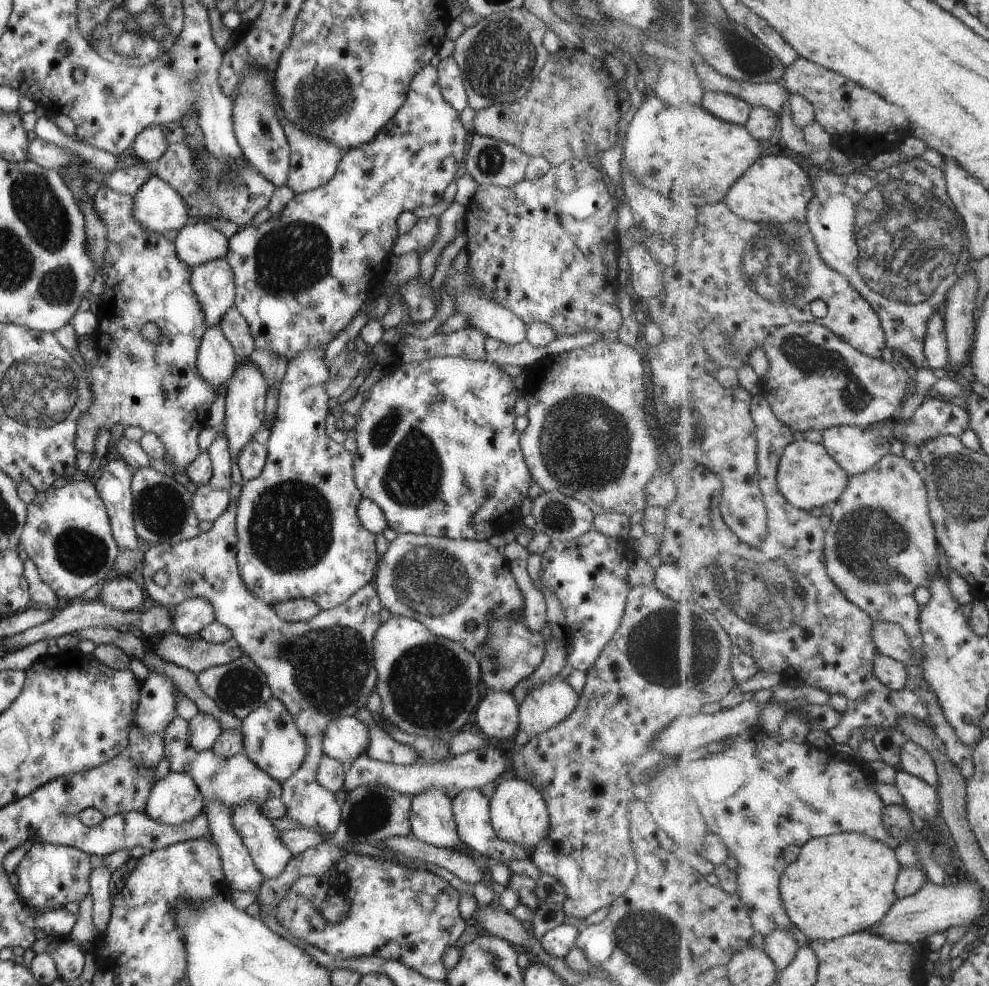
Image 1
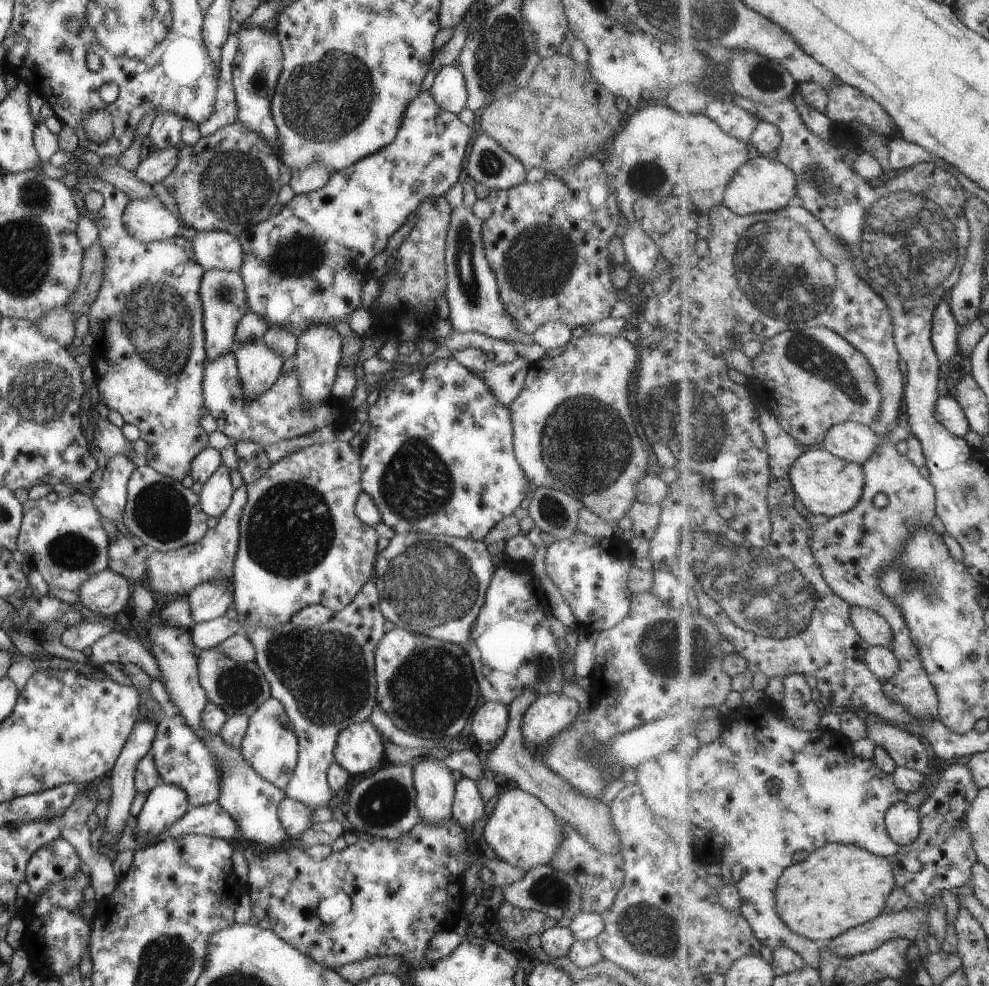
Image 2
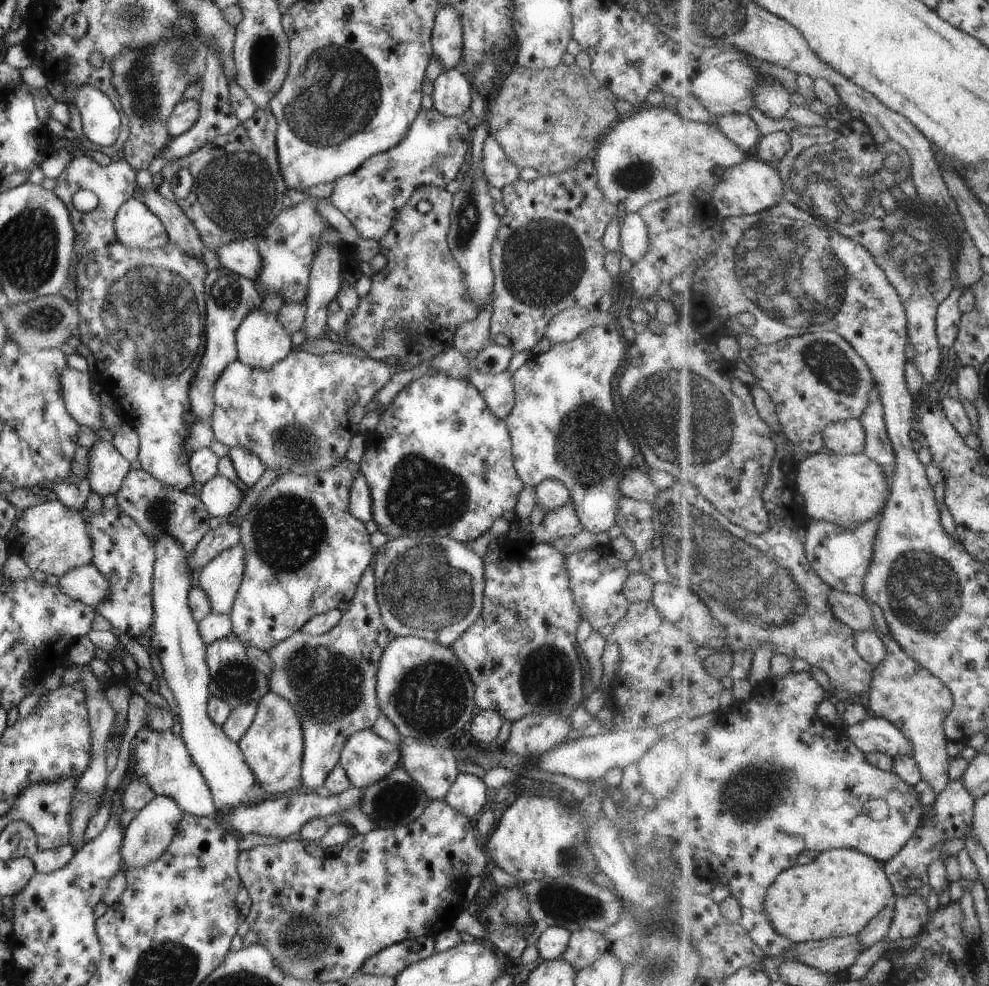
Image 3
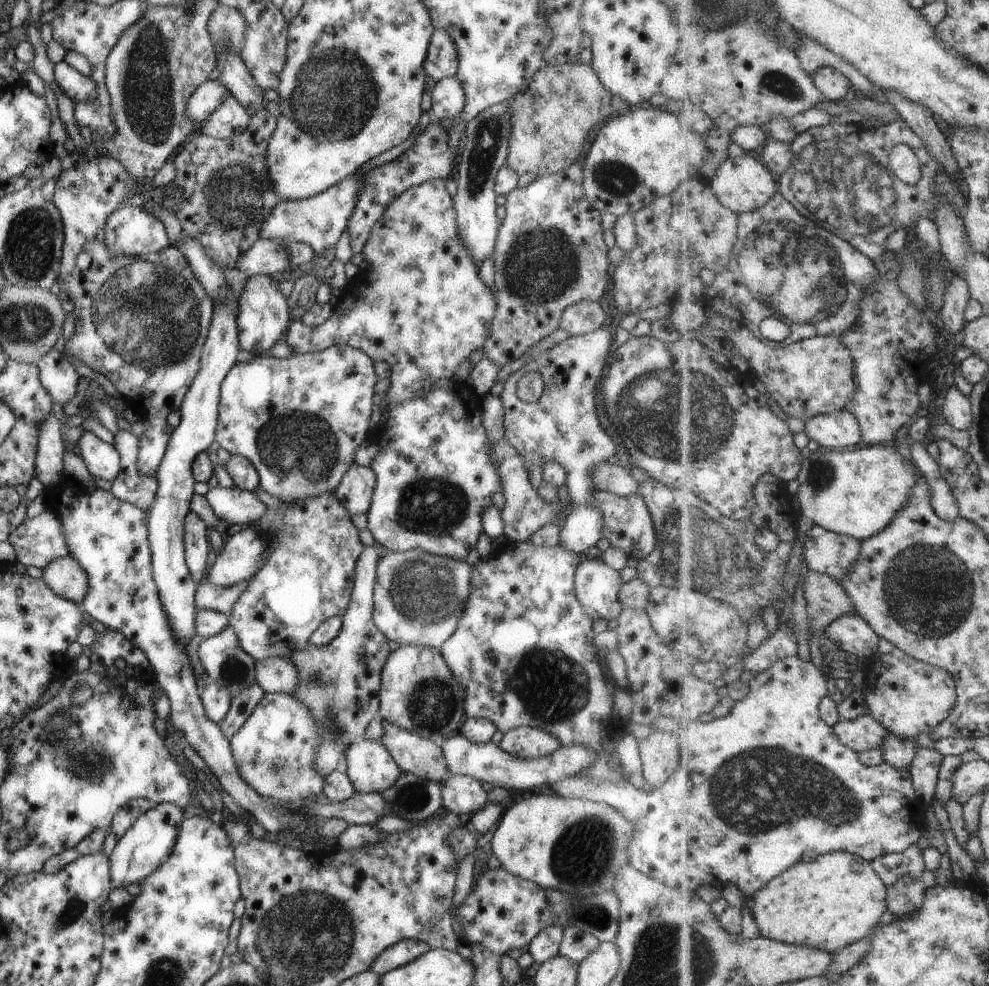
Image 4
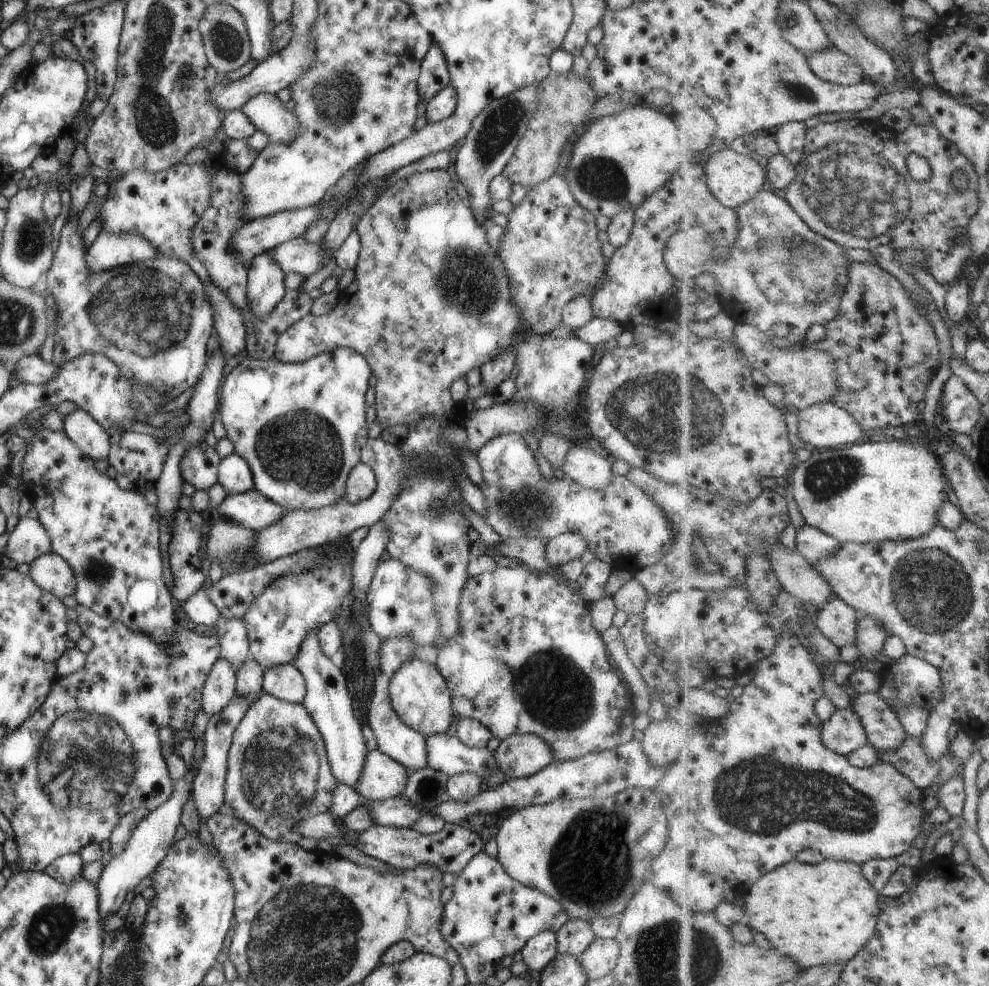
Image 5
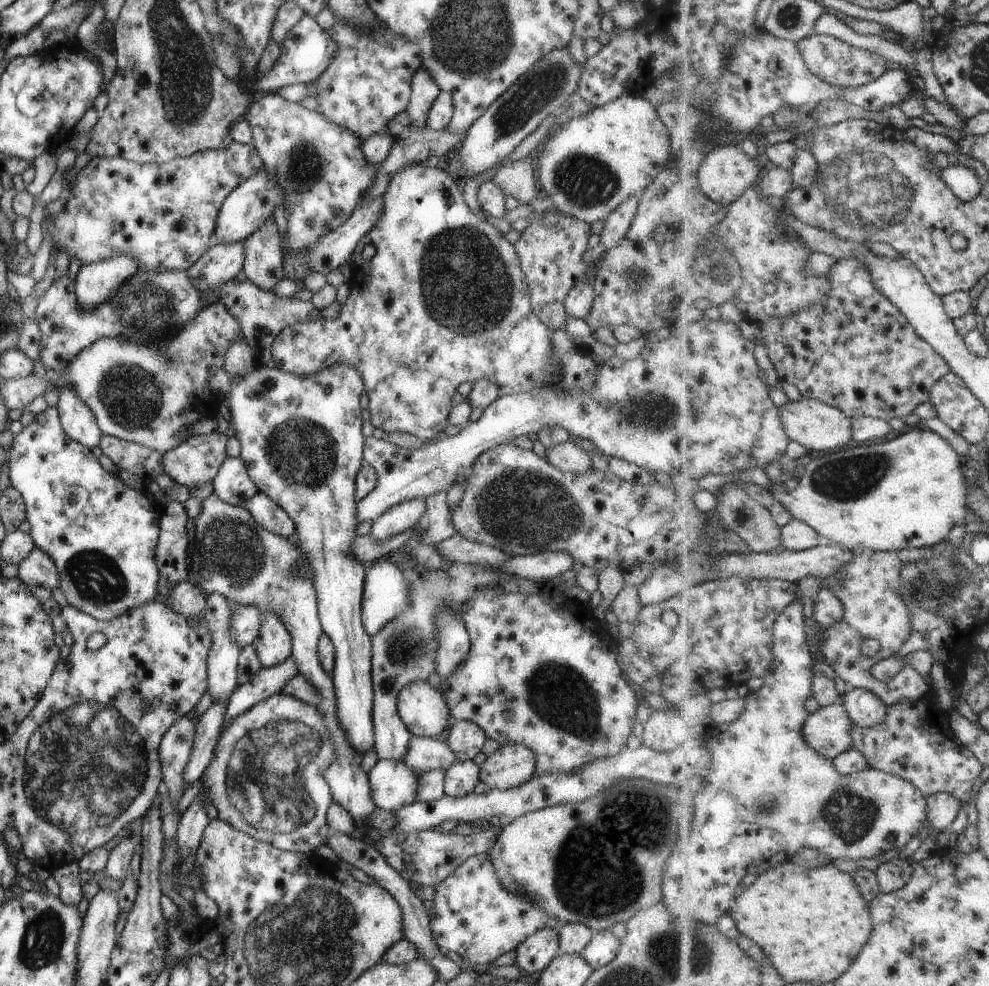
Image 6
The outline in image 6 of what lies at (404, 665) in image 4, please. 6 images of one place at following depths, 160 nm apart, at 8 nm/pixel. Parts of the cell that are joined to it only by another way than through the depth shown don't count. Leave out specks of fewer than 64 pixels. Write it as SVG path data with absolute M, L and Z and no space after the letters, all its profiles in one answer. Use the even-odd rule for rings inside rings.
M423 681L406 684L398 692L396 709L400 721L416 737L437 738L450 715L441 693Z

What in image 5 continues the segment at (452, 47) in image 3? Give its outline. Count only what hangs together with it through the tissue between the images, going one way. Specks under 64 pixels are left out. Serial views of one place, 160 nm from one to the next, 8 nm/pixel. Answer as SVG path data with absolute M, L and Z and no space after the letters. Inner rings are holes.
M433 42L425 56L421 59L417 77L417 92L425 102L431 100L439 90L449 84L449 73L444 54Z

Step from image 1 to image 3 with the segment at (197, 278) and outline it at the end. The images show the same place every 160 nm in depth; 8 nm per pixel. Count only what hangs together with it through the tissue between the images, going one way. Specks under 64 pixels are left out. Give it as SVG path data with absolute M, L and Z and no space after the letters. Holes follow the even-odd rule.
M218 268L207 272L203 280L203 298L205 304L205 345L199 368L195 378L189 386L190 412L199 420L187 428L185 436L185 452L191 455L199 448L209 447L214 440L211 430L211 412L213 411L213 384L223 371L223 368L237 359L235 348L235 332L241 320L259 308L262 298L259 297L254 282L236 273L229 273L225 268Z

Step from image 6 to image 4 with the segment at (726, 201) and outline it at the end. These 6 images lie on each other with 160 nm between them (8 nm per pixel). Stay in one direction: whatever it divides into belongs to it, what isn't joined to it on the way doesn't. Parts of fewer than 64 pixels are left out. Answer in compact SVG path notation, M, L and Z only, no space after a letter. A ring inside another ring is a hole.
M746 155L734 159L729 157L725 162L722 162L708 183L718 195L719 202L738 215L765 206L780 191L777 177L767 167L765 168L757 158Z

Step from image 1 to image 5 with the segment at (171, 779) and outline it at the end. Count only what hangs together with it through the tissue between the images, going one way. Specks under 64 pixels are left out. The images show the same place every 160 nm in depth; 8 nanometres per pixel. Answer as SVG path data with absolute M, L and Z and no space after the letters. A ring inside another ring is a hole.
M186 778L177 779L172 784L172 791L169 798L162 802L157 808L148 811L147 816L142 818L133 829L125 848L111 857L98 877L96 892L98 893L98 917L103 924L103 918L115 914L128 893L133 891L135 885L145 876L150 876L154 868L165 856L166 850L172 844L175 828L180 824L181 808L190 794L190 784Z

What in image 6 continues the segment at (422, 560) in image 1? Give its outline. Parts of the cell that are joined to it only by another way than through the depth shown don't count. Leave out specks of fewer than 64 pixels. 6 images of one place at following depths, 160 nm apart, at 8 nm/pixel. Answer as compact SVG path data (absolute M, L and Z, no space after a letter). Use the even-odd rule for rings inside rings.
M387 558L366 565L361 599L361 620L364 631L371 636L389 619L399 614L408 603L408 582L403 573Z

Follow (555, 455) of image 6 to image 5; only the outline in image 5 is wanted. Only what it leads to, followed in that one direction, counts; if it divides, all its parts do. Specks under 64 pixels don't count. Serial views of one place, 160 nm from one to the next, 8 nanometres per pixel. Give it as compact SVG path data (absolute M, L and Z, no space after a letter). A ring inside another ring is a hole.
M570 445L559 469L565 477L585 488L600 489L614 476L610 463L589 448Z

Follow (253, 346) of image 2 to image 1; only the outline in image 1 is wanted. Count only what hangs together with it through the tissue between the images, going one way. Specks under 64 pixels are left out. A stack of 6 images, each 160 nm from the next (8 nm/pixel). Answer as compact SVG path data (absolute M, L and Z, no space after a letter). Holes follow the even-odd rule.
M243 361L235 365L232 375L226 382L224 388L224 436L227 439L227 446L231 462L235 463L236 456L239 454L240 448L251 441L251 437L264 422L264 402L265 392L268 390L266 378L259 370L259 367L249 361Z

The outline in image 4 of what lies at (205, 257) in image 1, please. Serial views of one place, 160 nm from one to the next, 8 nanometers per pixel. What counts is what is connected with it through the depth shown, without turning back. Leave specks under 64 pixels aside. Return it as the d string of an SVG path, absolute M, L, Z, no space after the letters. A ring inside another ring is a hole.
M257 239L244 254L238 256L236 266L248 276L255 273L270 275L284 272L290 266L286 263L288 250L281 241Z

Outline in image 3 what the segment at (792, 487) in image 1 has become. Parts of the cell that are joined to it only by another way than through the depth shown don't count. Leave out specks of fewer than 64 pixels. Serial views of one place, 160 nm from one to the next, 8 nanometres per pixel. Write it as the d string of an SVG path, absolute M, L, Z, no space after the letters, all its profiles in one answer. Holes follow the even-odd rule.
M824 449L801 461L797 474L798 491L804 498L805 513L812 521L859 528L863 522L881 514L890 497L883 466L873 462L865 453L843 455Z

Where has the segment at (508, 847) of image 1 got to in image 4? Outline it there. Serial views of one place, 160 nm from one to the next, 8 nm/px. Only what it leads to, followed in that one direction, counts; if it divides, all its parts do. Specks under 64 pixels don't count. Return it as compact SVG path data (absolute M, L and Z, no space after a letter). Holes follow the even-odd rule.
M450 775L440 788L442 806L464 819L487 802L485 795L481 781L467 775Z

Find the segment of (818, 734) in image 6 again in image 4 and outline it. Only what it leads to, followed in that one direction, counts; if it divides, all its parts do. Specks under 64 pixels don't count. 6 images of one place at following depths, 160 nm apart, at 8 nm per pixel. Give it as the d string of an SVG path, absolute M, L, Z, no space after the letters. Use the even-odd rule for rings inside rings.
M869 713L854 719L841 719L833 727L833 734L855 752L862 753L879 749L889 734L882 723L877 722Z

